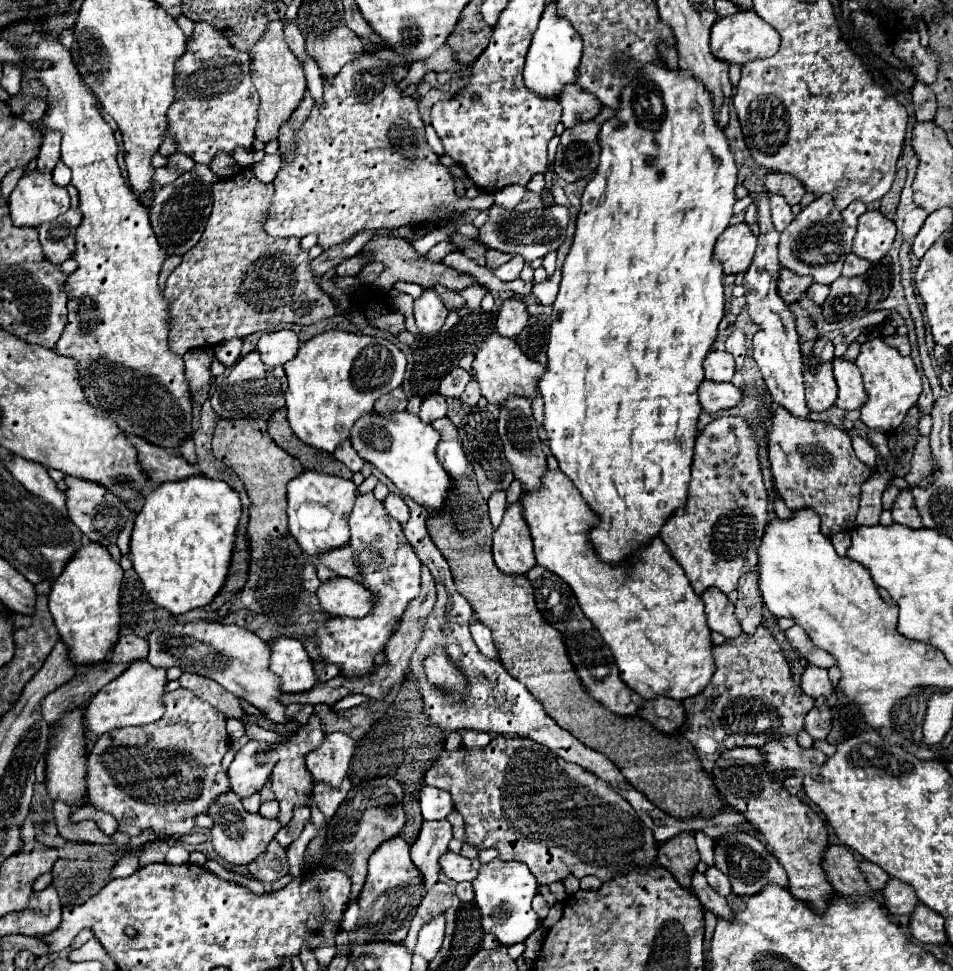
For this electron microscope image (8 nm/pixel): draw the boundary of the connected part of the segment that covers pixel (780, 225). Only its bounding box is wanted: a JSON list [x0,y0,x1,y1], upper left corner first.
[770,194,792,232]

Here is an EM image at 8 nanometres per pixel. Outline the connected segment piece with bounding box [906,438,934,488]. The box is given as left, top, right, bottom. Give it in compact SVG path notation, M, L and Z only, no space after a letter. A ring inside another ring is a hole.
M920 440L916 444L916 450L914 450L914 458L912 458L912 468L910 472L906 474L906 482L908 486L918 486L926 476L930 476L934 472L934 458L932 458L932 452L930 452L930 446L928 446L928 440Z

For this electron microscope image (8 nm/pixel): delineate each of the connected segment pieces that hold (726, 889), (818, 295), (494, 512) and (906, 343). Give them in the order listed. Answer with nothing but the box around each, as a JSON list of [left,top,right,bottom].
[[706,868,732,896],[806,284,830,304],[488,492,506,528],[886,336,910,356]]

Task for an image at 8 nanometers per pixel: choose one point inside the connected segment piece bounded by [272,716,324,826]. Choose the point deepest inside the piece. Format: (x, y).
(291, 783)

